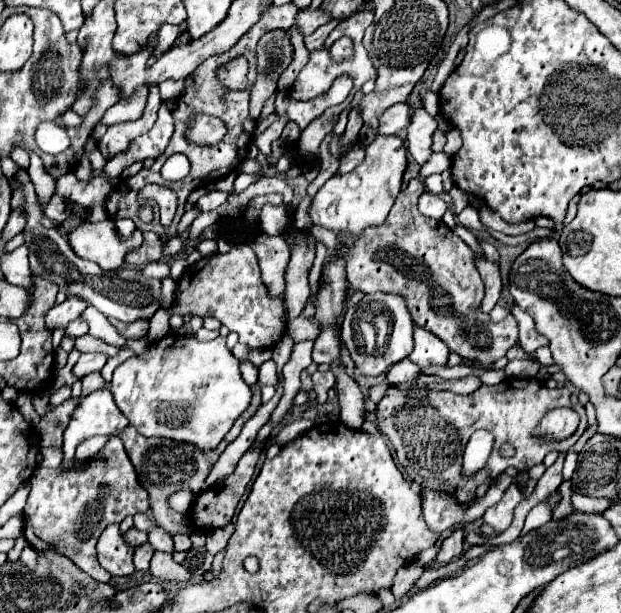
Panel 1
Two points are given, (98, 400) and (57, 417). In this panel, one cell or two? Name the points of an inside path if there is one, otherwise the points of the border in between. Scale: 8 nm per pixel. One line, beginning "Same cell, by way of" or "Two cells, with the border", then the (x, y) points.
Two cells, with the border (62, 447), (64, 430), (68, 425), (72, 412), (76, 409), (76, 406), (80, 404), (80, 398), (84, 398), (83, 395)

